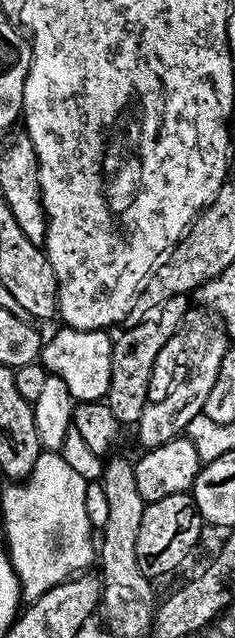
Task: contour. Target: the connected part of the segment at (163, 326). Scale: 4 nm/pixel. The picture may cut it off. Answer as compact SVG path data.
M174 295L145 317L131 322L130 328L119 339L113 340L112 349L112 381L108 385L105 403L118 418L119 424L137 424L144 411L148 397L148 381L152 374L157 354L167 344L168 339L177 333L182 326L182 318L192 307L191 300L184 295Z

